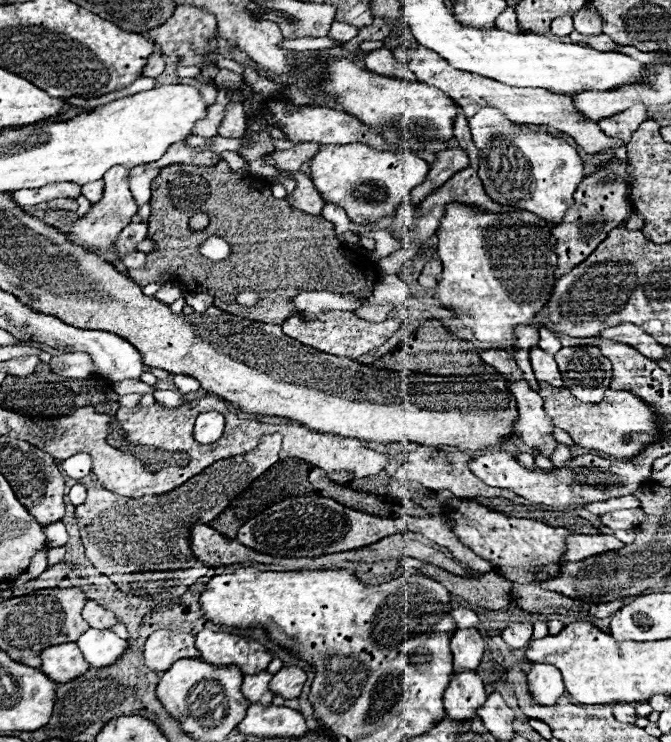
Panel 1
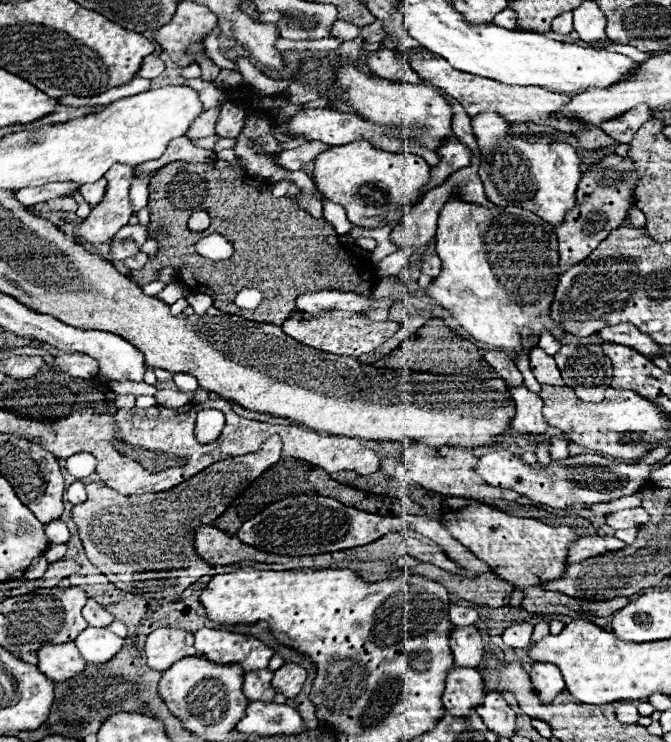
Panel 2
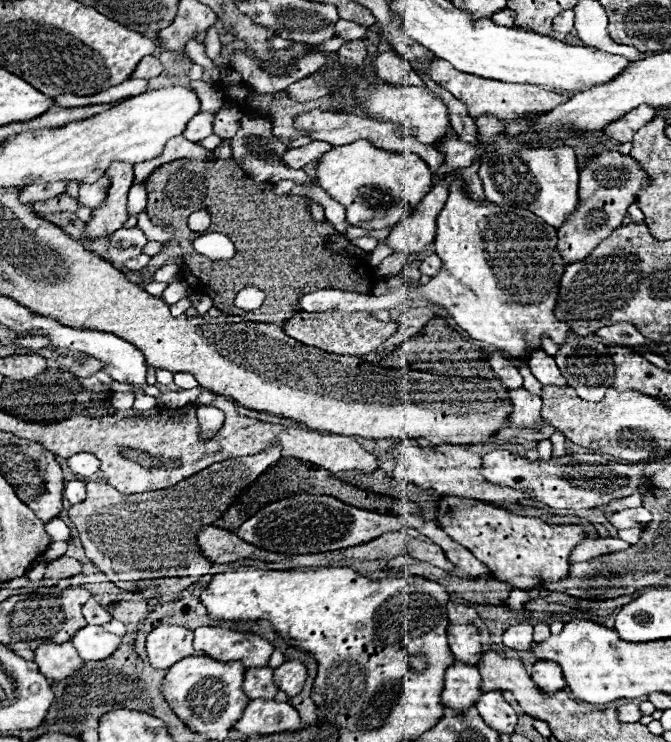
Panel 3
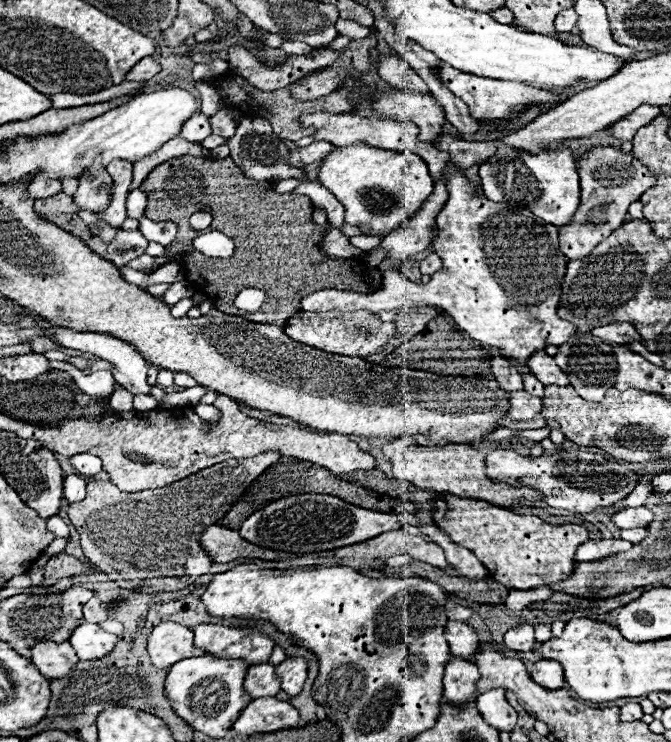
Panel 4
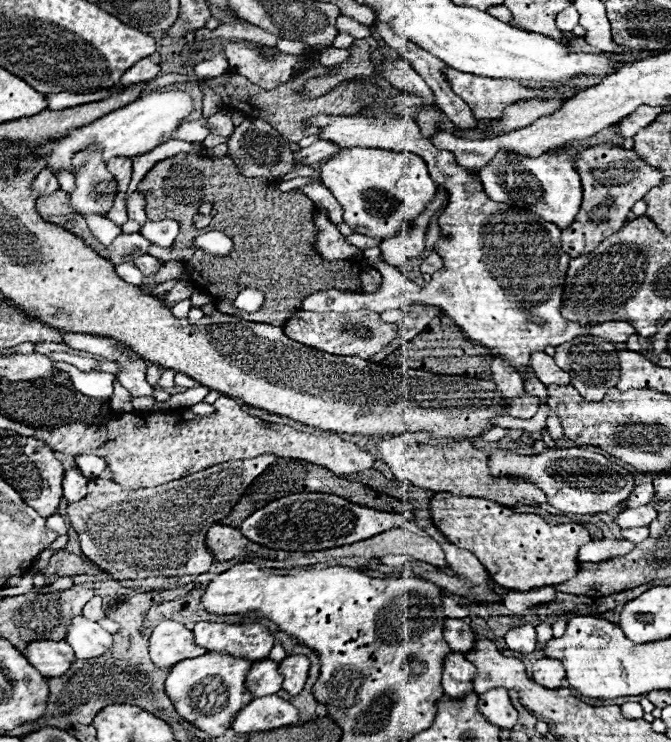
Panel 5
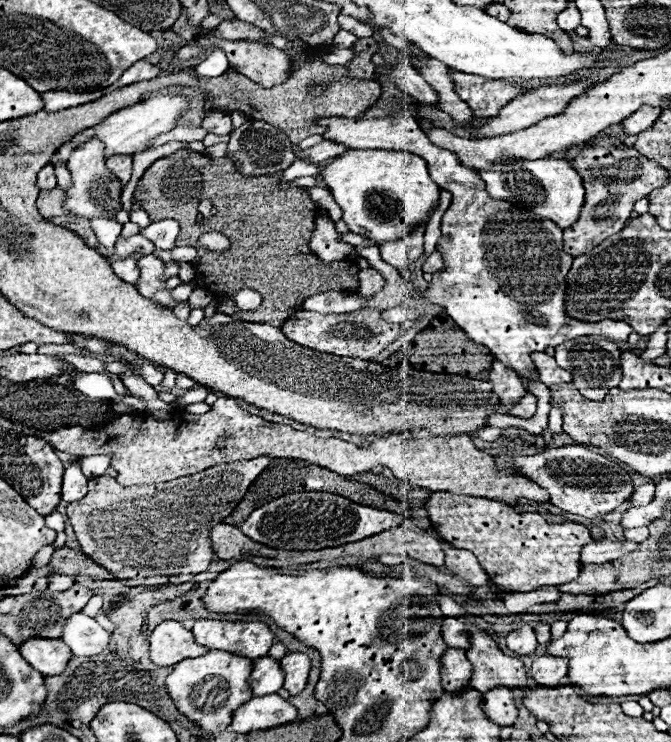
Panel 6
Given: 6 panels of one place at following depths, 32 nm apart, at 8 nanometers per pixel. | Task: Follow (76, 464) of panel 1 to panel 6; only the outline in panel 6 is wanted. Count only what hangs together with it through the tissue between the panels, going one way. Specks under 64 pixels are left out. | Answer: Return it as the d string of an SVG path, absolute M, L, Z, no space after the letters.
M96 454L96 456L82 456L82 472L88 478L96 478L102 476L106 472L106 468L110 468L112 462L112 454Z

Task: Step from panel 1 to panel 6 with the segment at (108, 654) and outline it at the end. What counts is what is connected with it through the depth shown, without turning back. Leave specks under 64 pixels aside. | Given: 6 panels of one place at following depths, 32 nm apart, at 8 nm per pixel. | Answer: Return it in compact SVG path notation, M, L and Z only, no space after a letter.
M76 612L74 616L66 618L62 626L62 640L74 656L88 658L100 654L108 646L110 632L106 632L94 618L86 616L84 612Z

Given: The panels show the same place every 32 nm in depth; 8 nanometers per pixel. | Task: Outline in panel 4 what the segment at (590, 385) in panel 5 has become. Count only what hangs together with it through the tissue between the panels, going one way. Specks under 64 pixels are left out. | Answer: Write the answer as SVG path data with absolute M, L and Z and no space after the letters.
M576 336L570 342L558 346L558 352L554 356L556 364L562 368L562 372L568 374L570 386L576 388L576 392L590 402L598 402L604 398L606 390L614 386L614 380L618 376L618 362L614 360L612 346L598 340L596 336Z

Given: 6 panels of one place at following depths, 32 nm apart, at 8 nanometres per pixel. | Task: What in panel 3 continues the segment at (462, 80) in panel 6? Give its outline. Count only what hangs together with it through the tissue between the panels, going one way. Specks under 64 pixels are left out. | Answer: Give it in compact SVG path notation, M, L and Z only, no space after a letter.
M434 60L426 66L426 72L432 76L432 80L436 80L440 86L444 86L448 92L452 92L458 100L462 100L470 112L472 118L490 114L490 116L498 116L500 120L522 120L522 116L530 116L534 114L546 114L552 108L560 106L562 102L568 100L566 94L556 94L556 92L548 92L530 84L504 84L498 80L490 80L490 78L480 78L480 76L470 76L464 72L458 72L456 68L450 68L450 64L446 64L446 60Z

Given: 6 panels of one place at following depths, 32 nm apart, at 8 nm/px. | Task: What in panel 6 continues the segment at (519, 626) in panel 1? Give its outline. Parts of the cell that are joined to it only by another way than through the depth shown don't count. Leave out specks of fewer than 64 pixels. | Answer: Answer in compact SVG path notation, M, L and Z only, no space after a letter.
M522 626L522 628L514 630L514 632L510 632L506 636L506 644L508 644L508 648L512 652L516 652L520 656L532 654L536 650L536 646L538 646L536 636L534 636L534 630L530 626Z

